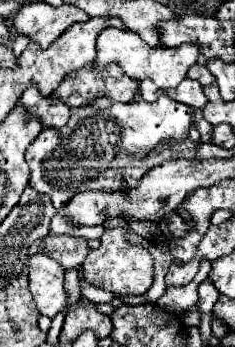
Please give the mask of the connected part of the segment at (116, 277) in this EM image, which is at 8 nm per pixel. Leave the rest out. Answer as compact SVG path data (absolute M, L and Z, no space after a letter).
M121 228L107 230L101 236L101 246L97 250L89 250L83 262L83 280L119 296L145 294L153 282L153 258L143 246L133 246L123 236L125 232Z

